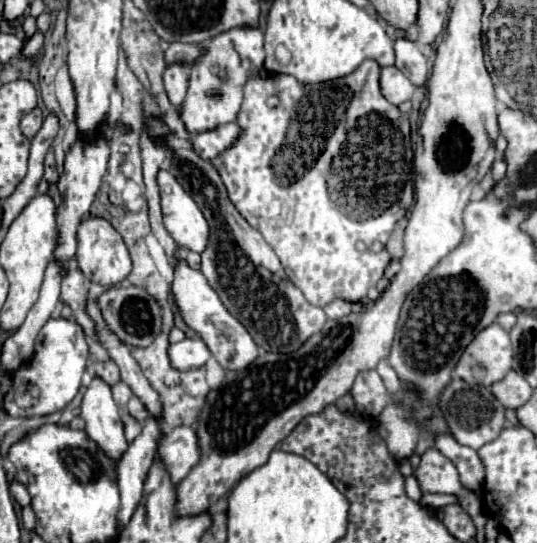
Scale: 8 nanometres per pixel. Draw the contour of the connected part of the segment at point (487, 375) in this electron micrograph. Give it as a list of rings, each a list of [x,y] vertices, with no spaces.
[[[499,324],[481,330],[463,352],[455,372],[473,386],[491,386],[507,376],[513,362],[509,332]]]

